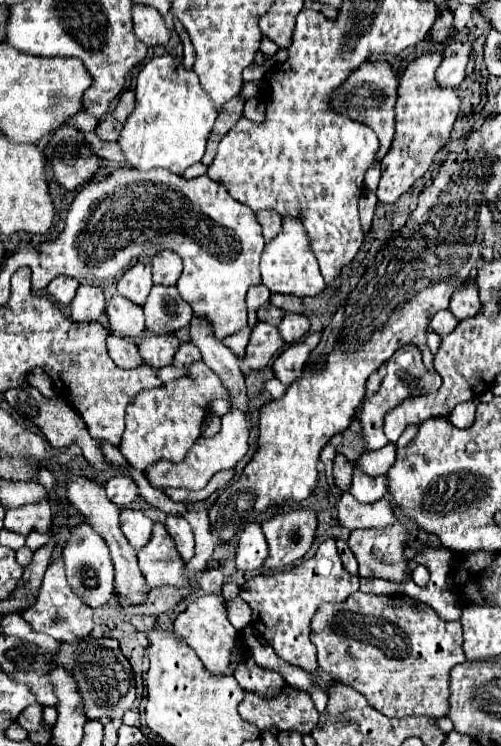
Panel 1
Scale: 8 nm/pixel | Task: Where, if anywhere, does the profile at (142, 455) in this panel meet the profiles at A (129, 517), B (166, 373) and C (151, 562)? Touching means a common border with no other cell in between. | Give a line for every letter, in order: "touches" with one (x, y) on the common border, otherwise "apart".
A: apart
B: touches (176, 378)
C: apart

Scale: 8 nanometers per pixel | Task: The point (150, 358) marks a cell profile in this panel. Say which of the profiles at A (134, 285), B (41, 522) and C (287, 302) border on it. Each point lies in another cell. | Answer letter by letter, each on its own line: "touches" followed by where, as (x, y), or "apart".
A: apart
B: apart
C: apart

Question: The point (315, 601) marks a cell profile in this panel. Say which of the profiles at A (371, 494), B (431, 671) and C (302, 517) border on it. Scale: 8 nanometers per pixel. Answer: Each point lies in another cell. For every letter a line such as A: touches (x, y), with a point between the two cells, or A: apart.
A: apart
B: touches (314, 644)
C: touches (278, 570)

